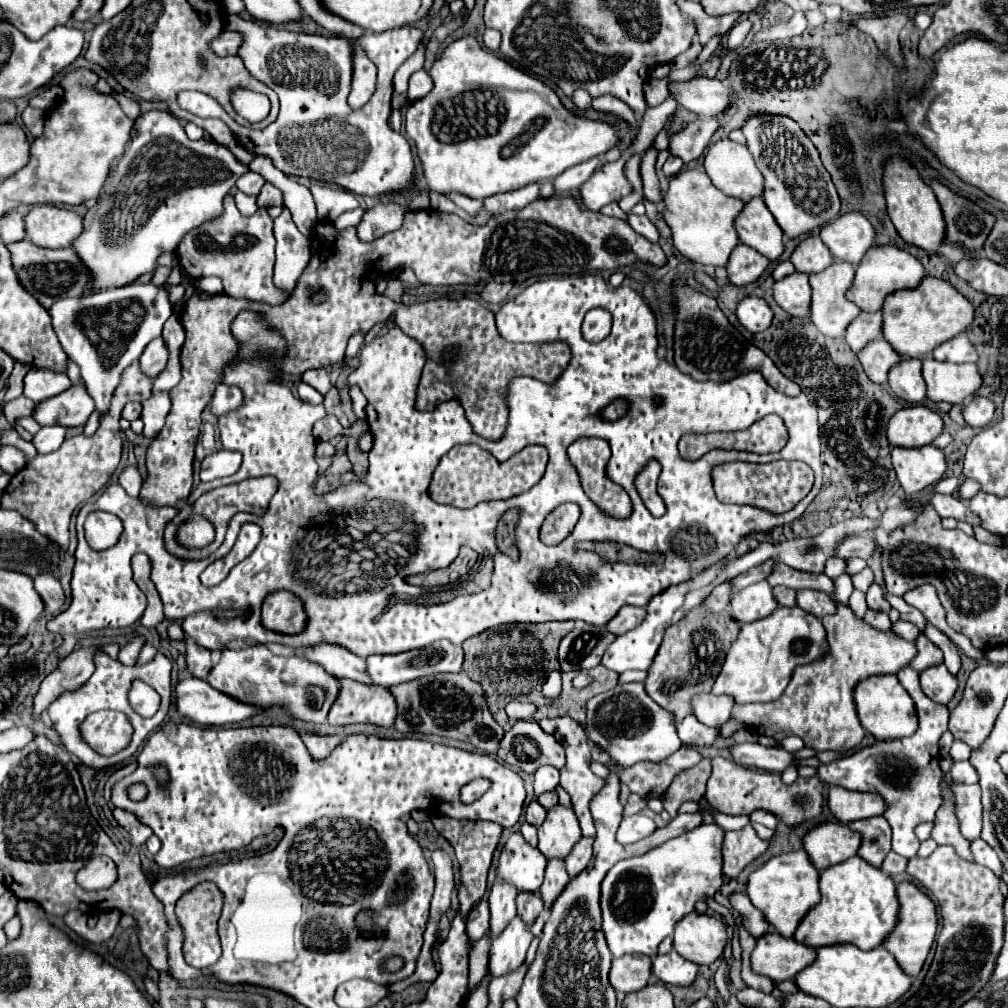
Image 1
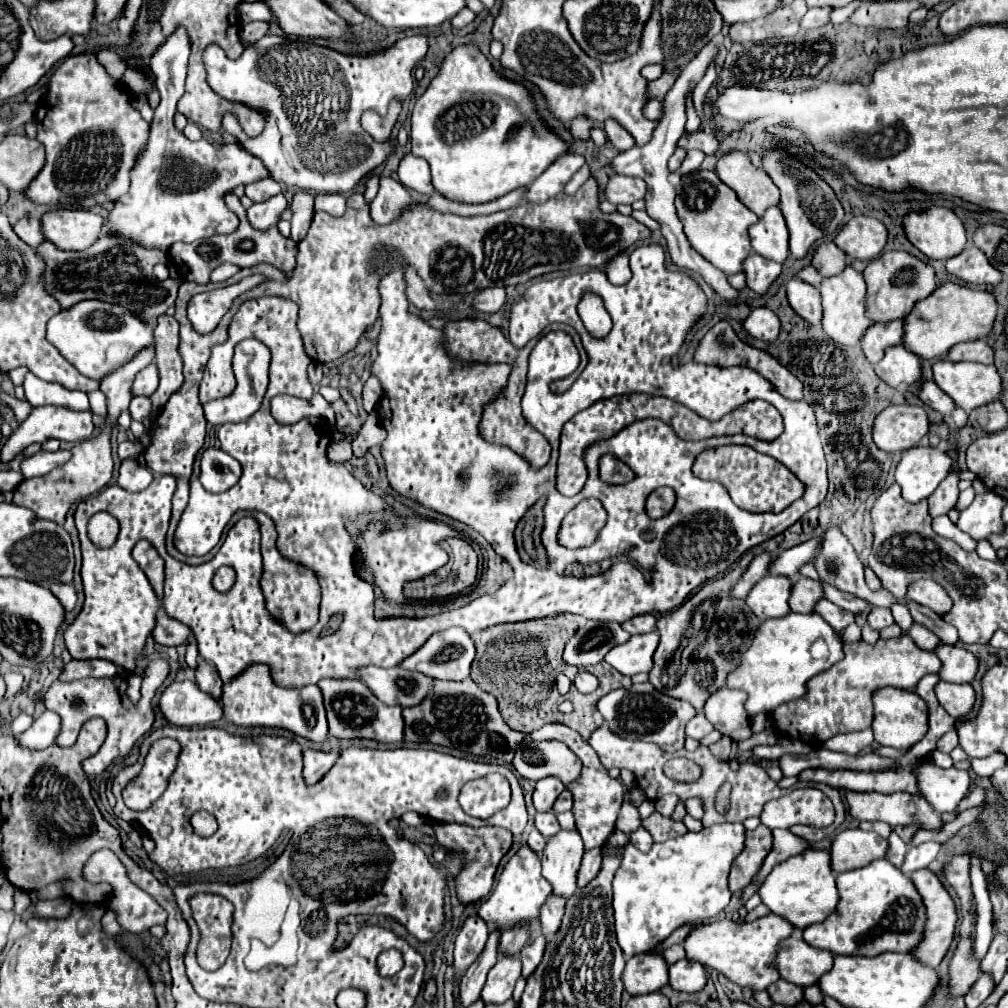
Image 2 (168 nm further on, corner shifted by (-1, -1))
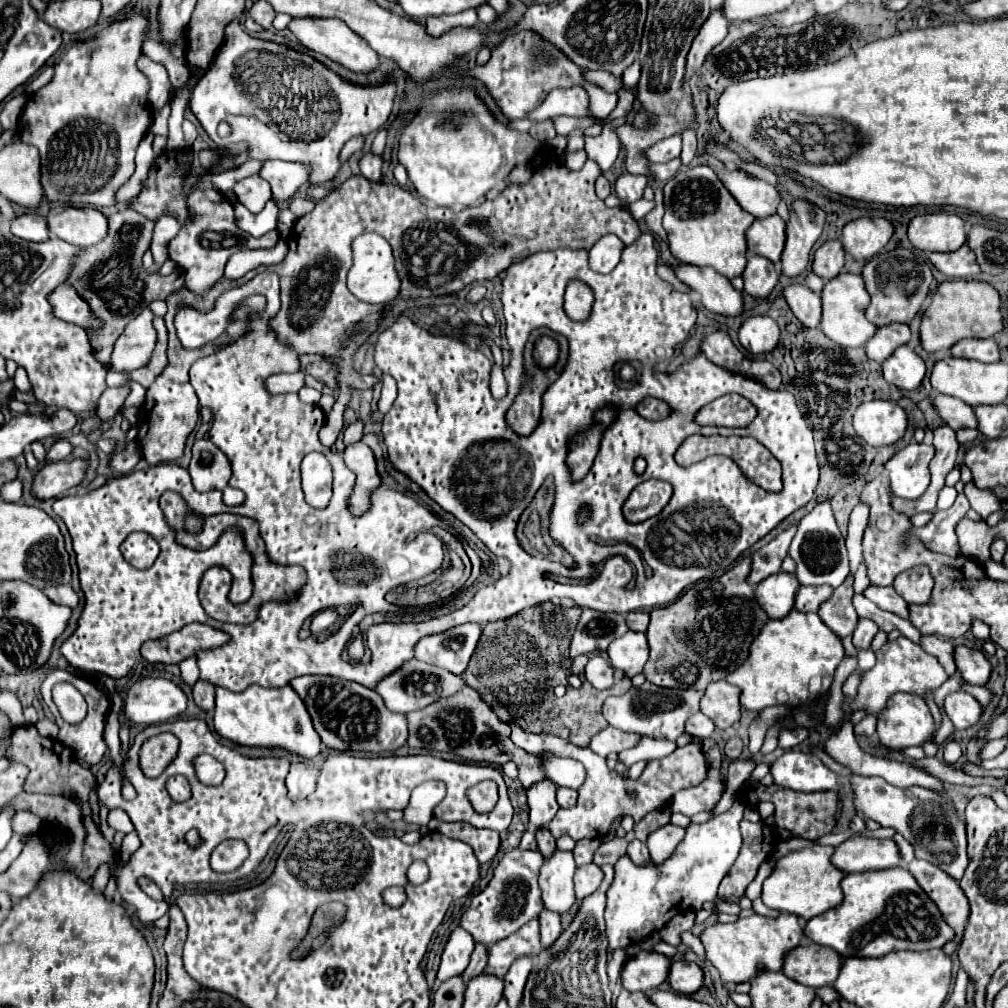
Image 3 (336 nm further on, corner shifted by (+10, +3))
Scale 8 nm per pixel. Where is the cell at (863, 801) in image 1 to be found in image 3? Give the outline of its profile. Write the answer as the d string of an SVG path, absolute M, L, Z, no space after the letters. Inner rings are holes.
M851 777L853 805L857 813L881 823L881 827L893 827L909 843L913 843L915 857L925 859L941 867L949 877L961 881L967 869L967 841L965 841L965 821L957 817L953 801L937 795L935 791L921 787L899 789L889 785L879 777Z

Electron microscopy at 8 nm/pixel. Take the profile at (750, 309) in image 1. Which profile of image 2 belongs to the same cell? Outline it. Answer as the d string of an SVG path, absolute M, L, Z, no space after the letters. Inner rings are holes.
M758 307L746 317L744 329L748 331L750 337L754 337L758 341L774 343L780 333L780 319L776 317L774 311L770 311L766 307Z

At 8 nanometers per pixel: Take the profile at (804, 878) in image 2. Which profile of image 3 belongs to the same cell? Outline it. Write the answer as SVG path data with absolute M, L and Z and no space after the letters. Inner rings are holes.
M813 845L799 851L791 851L785 857L781 857L773 873L763 883L763 891L761 891L763 903L769 909L777 909L781 913L793 913L805 921L813 919L819 913L825 913L827 909L837 907L843 899L843 893L839 887L843 873L829 863L831 853L833 853L833 847Z

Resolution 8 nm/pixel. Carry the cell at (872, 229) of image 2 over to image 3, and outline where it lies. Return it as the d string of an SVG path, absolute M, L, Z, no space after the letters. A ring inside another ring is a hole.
M881 217L853 219L843 227L843 249L857 261L877 255L893 235L893 225Z

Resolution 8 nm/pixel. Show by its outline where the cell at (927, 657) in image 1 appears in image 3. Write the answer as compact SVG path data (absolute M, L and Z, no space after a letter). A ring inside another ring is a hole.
M957 645L953 651L953 661L965 683L971 683L971 685L987 683L991 673L991 663L981 651L969 649L967 645Z

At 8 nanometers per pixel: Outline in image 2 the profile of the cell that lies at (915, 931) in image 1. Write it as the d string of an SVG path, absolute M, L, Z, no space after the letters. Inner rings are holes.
M918 869L912 873L912 881L916 885L916 889L920 891L926 911L928 911L928 931L924 931L924 943L920 943L920 947L916 951L912 951L918 959L922 959L922 963L928 963L930 967L938 967L940 961L944 959L944 955L950 949L950 943L954 939L954 929L958 923L958 913L956 913L956 905L954 899L950 897L950 893L946 891L946 887L942 885L940 877L930 871L930 869Z

